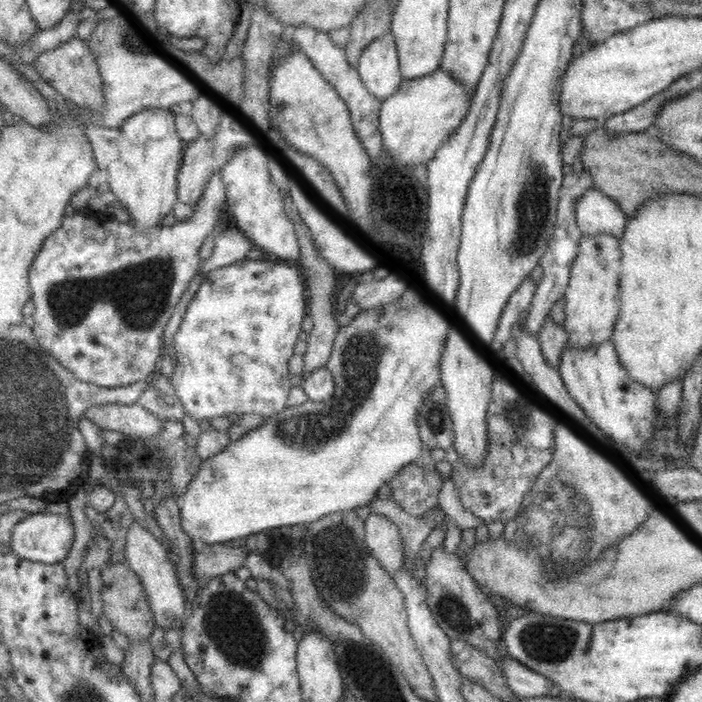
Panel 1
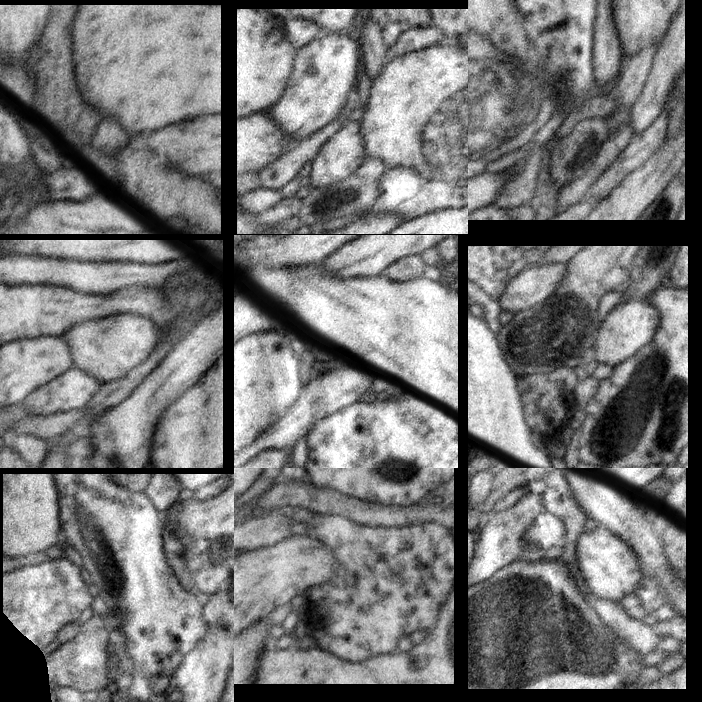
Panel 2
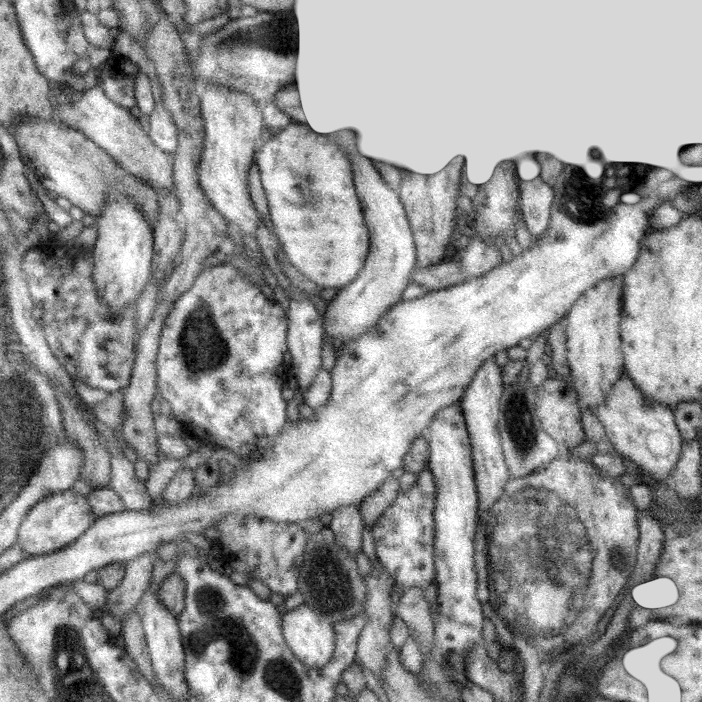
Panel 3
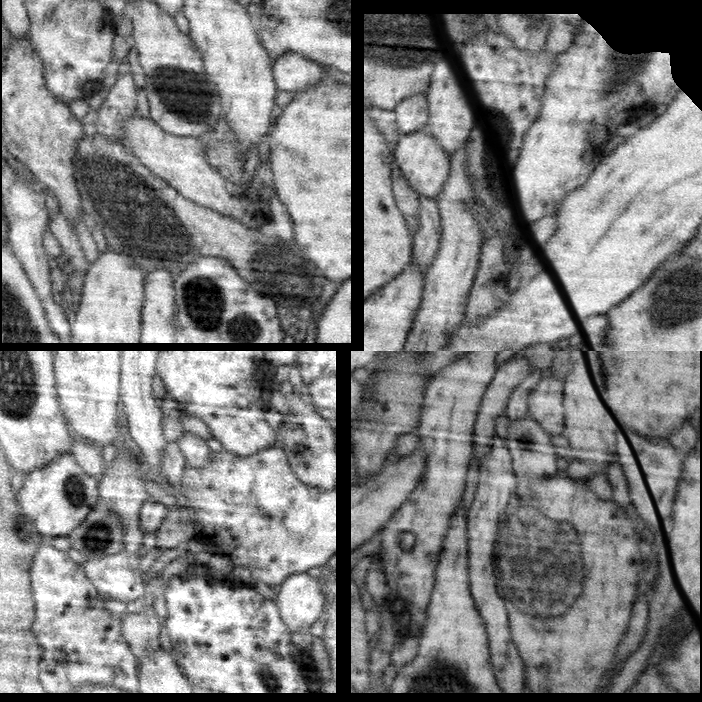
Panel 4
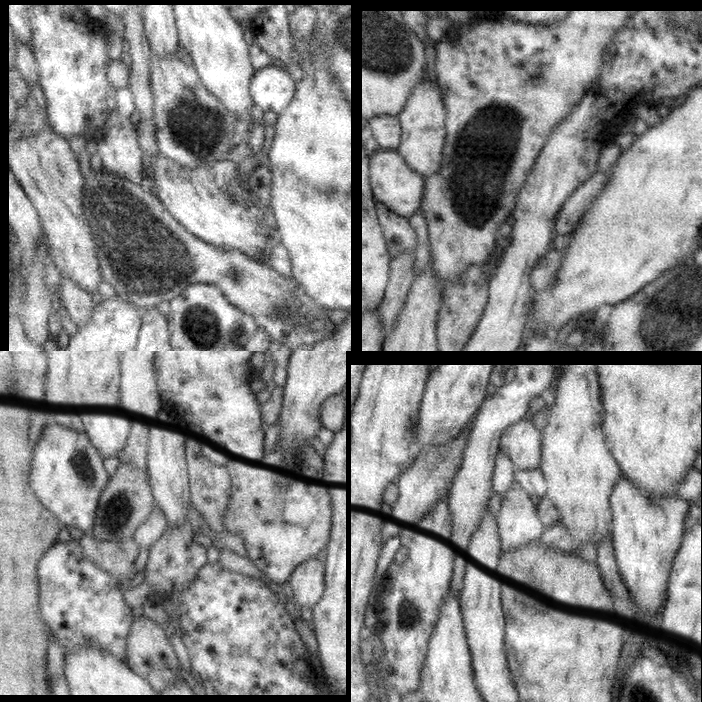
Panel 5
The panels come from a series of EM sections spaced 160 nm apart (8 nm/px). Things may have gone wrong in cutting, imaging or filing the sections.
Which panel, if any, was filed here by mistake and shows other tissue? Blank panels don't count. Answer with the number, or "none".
none

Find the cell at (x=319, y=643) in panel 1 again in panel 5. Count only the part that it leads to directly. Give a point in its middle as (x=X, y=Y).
(x=307, y=581)

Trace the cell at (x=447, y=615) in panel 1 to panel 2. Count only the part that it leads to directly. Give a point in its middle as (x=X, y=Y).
(x=571, y=159)

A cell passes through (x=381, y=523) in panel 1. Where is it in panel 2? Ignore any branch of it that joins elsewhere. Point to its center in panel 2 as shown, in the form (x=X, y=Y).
(x=532, y=287)

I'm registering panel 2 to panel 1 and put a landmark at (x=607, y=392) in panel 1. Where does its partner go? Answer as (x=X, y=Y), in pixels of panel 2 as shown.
(x=293, y=102)

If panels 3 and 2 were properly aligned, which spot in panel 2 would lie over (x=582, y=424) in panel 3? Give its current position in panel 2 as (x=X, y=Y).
(x=349, y=130)

